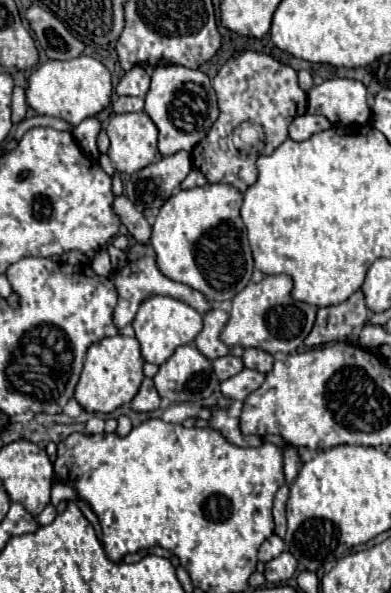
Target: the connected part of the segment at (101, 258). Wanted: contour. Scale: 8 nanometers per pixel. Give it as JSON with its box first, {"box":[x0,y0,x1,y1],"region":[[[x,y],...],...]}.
{"box":[91,249,113,277],"region":[[[105,249],[99,251],[99,255],[93,259],[91,267],[93,267],[93,271],[95,271],[97,275],[103,275],[103,277],[109,277],[109,275],[113,273],[113,267],[111,267],[111,263],[109,263],[109,255],[107,255]]]}

